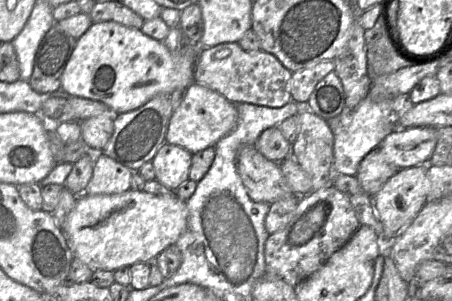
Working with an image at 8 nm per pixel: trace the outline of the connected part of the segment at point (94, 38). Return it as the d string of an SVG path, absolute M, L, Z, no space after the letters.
M115 21L93 23L77 39L74 50L61 75L60 89L76 97L106 104L114 114L136 109L158 94L171 94L178 88L186 89L194 82L194 67L201 44L185 44L178 51L170 51L163 41L151 38L140 29L127 27Z

